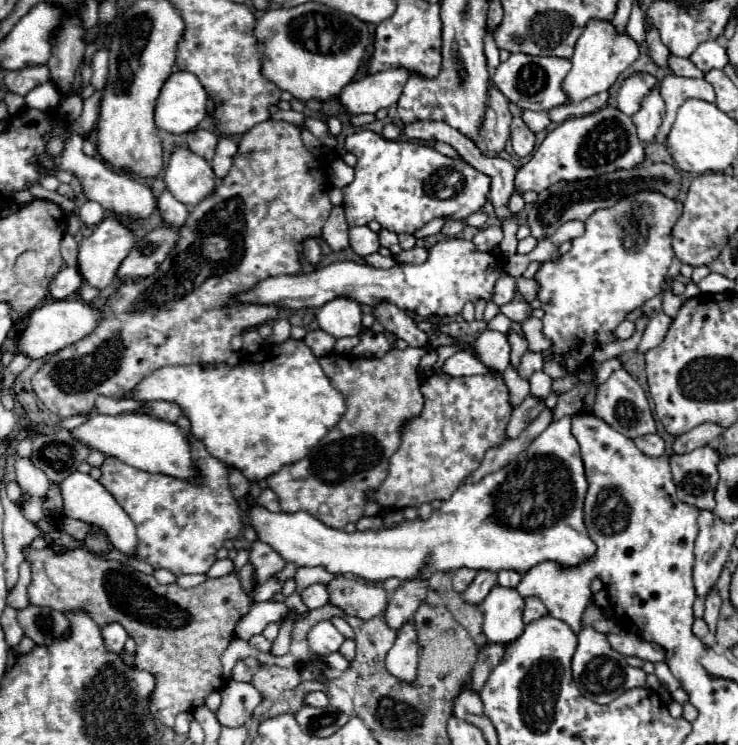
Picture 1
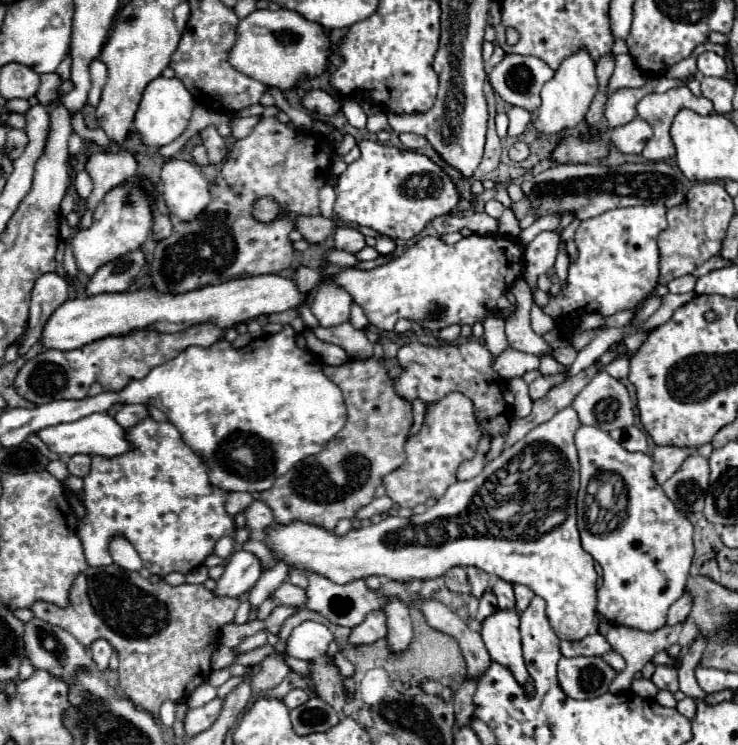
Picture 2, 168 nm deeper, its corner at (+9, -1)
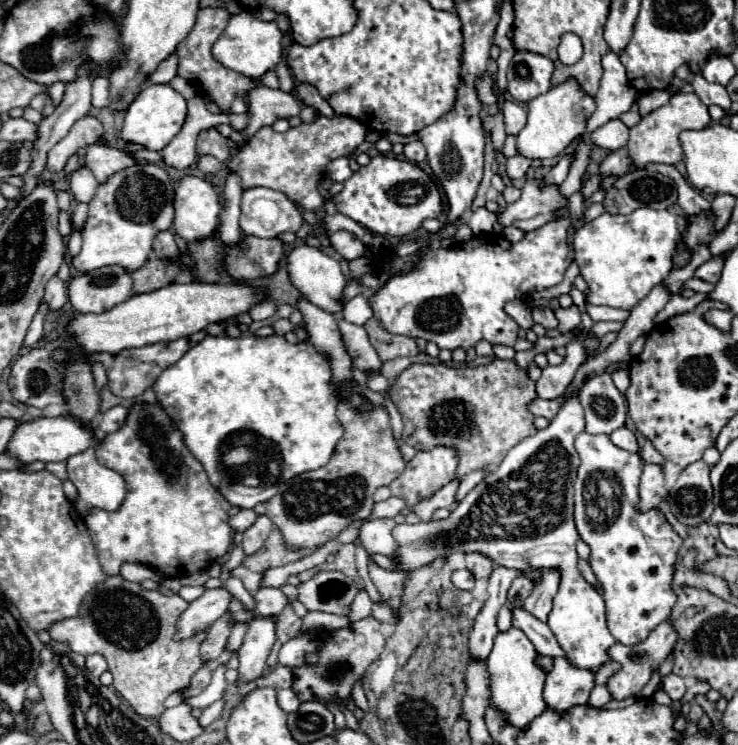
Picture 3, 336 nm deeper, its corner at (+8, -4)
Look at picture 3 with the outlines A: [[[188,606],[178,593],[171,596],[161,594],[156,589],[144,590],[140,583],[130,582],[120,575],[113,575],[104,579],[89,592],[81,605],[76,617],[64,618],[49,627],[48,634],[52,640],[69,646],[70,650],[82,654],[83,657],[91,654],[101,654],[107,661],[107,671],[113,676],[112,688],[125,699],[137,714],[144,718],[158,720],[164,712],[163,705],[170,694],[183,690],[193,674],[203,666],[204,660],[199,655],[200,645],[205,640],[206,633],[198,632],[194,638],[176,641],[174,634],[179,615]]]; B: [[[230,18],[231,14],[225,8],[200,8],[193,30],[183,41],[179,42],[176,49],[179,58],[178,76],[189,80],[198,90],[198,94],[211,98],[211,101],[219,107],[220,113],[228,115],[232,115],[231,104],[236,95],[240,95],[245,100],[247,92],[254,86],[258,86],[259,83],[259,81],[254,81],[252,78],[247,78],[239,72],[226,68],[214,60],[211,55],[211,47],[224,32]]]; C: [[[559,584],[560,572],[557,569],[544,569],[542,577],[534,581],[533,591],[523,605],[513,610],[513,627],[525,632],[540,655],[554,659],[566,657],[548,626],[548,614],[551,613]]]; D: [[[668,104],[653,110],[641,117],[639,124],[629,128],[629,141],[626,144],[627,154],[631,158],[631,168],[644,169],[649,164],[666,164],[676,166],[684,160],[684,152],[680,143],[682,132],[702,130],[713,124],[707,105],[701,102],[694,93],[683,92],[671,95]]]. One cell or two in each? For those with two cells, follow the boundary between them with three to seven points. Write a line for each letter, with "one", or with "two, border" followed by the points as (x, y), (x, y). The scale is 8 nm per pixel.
A: one
B: one
C: two, border (519, 607), (533, 614), (547, 623)
D: one

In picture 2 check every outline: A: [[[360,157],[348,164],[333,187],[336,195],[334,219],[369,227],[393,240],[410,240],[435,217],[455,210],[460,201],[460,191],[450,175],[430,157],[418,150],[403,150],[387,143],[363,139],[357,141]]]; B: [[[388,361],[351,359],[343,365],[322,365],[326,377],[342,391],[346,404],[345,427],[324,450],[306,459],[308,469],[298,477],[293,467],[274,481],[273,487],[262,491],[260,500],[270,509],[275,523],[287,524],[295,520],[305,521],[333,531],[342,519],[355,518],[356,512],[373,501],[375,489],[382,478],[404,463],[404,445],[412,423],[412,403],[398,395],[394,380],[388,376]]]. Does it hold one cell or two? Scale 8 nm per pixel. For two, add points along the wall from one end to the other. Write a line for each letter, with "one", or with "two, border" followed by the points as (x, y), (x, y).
A: one
B: one

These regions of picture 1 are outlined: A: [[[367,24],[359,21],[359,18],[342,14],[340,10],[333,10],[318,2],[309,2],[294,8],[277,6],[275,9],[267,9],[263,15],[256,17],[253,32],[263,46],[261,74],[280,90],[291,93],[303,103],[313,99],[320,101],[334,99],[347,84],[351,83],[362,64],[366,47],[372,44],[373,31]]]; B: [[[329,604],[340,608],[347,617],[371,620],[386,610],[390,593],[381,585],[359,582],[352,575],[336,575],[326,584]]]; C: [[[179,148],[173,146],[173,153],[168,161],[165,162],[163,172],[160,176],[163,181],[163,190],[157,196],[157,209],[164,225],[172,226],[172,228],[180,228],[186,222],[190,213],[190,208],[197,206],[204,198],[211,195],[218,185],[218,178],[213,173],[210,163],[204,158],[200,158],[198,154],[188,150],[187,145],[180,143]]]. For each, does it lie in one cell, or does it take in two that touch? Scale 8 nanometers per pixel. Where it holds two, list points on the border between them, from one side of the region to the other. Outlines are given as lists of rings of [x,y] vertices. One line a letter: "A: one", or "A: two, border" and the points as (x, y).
A: one
B: one
C: two, border (163, 188), (176, 199), (189, 208)

